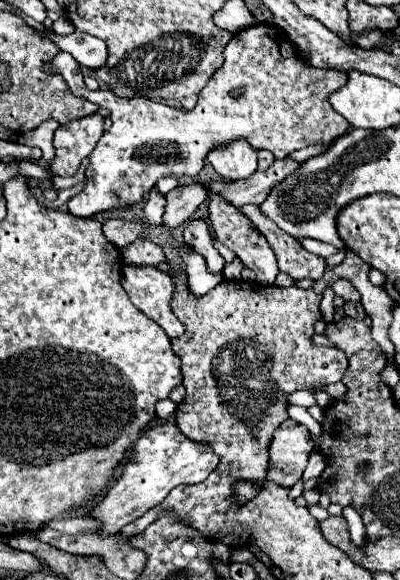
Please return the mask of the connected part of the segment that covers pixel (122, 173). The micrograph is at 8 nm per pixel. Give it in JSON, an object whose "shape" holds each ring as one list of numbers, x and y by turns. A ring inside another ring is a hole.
{"shape":[[254,24,248,30,240,30,234,34,234,38,228,42,224,50,226,62,222,68,214,72,210,82,204,86,204,90,198,96,198,104,192,110,180,110,166,104,158,104,146,98,118,98,110,90,88,90,84,84,84,76,80,70,80,64,66,54,58,52,50,62,44,64,44,72,58,74,68,84,70,92,82,98,90,98,100,108,108,108,112,116,112,128,102,134,98,140,98,146,88,156,88,168,86,168,86,186,80,194,70,198,68,208,74,216,90,218,98,212,106,212,110,208,120,208,128,204,136,204,142,200,142,194,148,192,160,178,164,176,178,176,178,178,192,178,196,176,204,162,208,152,212,148,222,148,234,140,246,140,252,148,264,148,270,150,276,158,286,158,290,152,300,150,304,146,312,144,332,144,336,138,346,134,350,124,336,124,338,116,328,104,328,96,342,88,346,84,346,74,340,70,322,70,314,68,296,54,294,44,280,32,280,28,272,24],[244,88,244,94,232,96,232,90]]}

